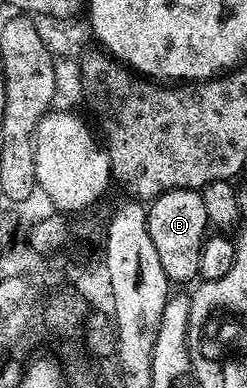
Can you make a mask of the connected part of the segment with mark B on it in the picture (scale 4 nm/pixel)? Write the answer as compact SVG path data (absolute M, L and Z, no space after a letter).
M180 188L164 192L162 196L157 196L148 205L145 225L151 234L151 243L155 245L155 250L159 254L159 263L163 266L163 274L174 285L185 284L188 280L196 281L199 270L199 254L203 250L207 239L207 233L210 231L209 219L207 218L207 206L203 206L203 198L200 191L192 188Z

